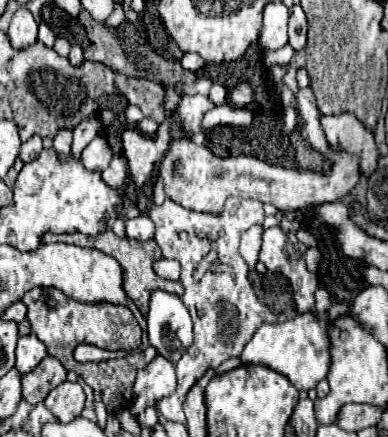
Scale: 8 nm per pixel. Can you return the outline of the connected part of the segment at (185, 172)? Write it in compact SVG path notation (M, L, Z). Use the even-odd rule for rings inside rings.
M310 88L298 90L300 102L300 116L304 120L306 140L308 144L318 150L326 160L332 162L330 174L316 174L316 172L298 172L298 170L284 170L276 164L268 164L254 156L214 156L206 146L198 146L188 138L172 140L170 148L160 162L160 178L164 180L164 192L176 204L206 214L220 214L222 206L228 196L244 196L254 198L262 203L270 203L278 210L298 210L312 204L326 204L346 198L352 188L358 184L360 172L360 158L352 156L344 150L332 148L324 136L320 126L320 110L316 106L314 92Z

